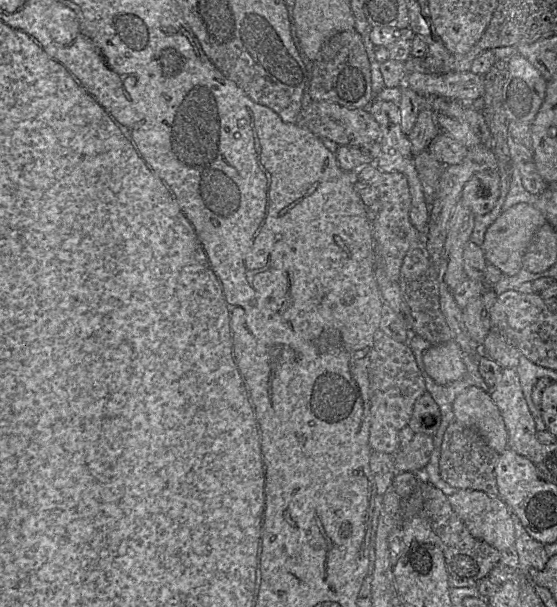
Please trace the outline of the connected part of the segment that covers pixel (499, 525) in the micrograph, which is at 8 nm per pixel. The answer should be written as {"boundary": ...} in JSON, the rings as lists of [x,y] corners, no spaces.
{"boundary":[[[462,489],[447,496],[454,512],[463,521],[473,537],[493,546],[500,552],[515,544],[512,512],[500,497],[489,496],[483,491]]]}

